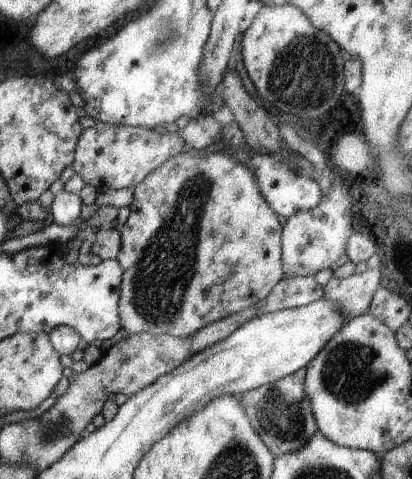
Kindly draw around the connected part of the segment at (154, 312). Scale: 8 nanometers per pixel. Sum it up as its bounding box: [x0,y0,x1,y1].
[117,151,284,338]

